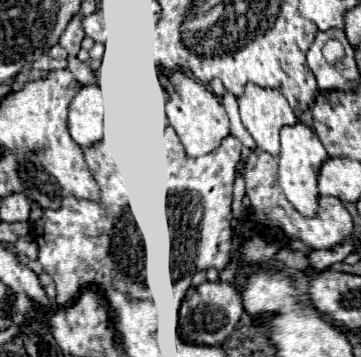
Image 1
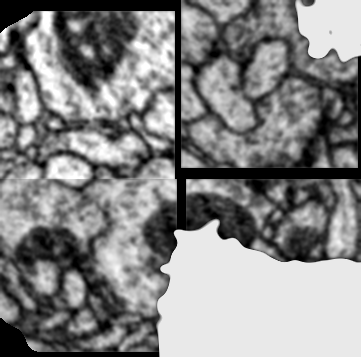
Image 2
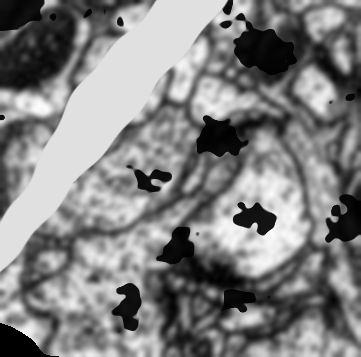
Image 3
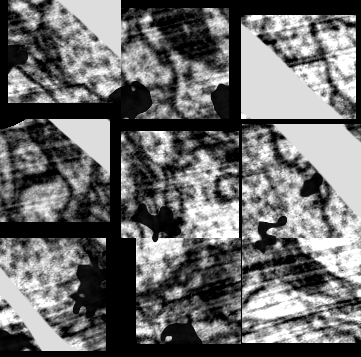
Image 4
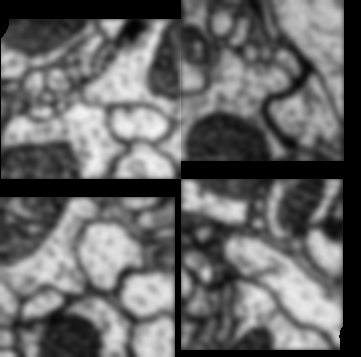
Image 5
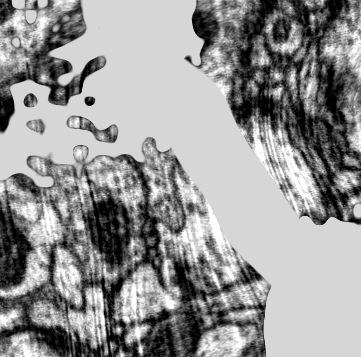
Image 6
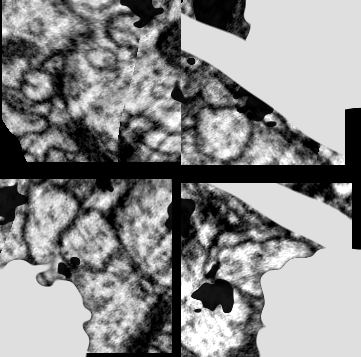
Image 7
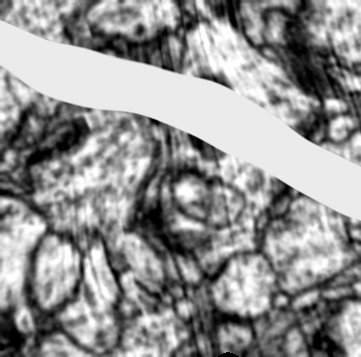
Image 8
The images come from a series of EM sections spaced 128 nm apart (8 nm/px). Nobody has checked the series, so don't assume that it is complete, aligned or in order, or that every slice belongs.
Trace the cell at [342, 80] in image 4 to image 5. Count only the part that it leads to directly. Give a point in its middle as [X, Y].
[145, 294]

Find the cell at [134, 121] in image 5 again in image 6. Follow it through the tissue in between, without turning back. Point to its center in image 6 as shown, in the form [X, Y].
[222, 345]

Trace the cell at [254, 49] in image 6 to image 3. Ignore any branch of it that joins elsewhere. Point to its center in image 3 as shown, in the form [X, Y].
[201, 306]

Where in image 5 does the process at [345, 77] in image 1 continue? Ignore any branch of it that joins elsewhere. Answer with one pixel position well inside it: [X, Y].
[39, 305]

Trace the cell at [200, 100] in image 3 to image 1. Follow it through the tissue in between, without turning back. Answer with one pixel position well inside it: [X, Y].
[261, 113]

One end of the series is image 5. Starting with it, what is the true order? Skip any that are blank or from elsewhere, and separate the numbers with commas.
5, 1, 2, 7, 8, 4, 3, 6

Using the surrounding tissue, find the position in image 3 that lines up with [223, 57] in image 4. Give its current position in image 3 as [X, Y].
[8, 69]

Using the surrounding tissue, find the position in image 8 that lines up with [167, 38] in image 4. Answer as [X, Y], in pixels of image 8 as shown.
[23, 313]

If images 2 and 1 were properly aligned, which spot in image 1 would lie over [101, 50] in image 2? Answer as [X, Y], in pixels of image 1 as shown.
[233, 16]

